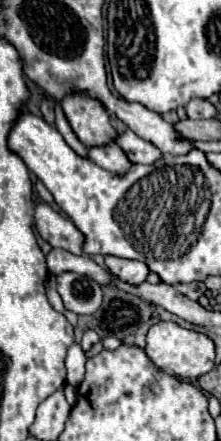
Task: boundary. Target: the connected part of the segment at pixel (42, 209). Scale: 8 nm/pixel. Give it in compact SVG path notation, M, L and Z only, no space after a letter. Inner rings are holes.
M38 204L36 206L36 228L40 236L50 242L52 248L62 248L68 250L76 256L84 254L84 234L74 226L74 222L58 212L54 212L48 204Z

